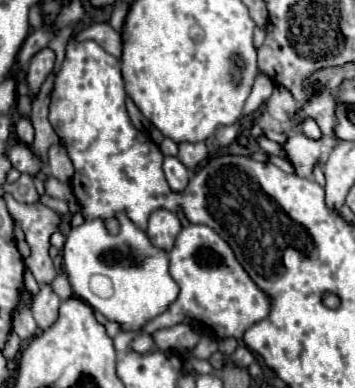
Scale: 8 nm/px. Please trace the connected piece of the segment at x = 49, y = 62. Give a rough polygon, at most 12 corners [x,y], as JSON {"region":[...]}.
{"region":[[44,47],[32,57],[26,75],[32,95],[54,69],[54,51]]}

